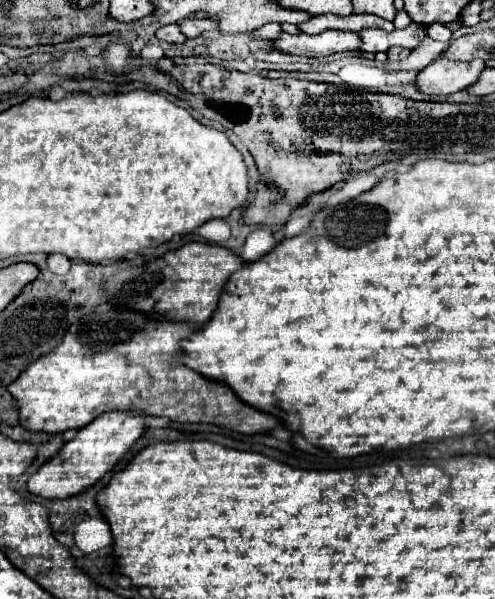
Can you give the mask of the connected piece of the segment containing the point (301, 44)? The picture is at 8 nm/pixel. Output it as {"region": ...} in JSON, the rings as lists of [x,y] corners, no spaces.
{"region":[[[323,31],[319,35],[281,33],[281,37],[275,39],[273,43],[277,49],[285,53],[327,57],[339,51],[357,51],[361,47],[361,37],[357,37],[357,33],[345,33],[345,31]]]}

